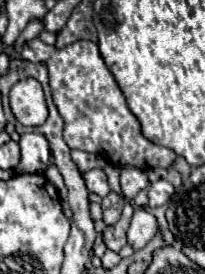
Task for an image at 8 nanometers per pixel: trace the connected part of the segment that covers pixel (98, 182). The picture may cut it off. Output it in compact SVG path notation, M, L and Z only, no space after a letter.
M92 169L84 173L84 181L90 193L98 193L100 197L106 197L110 193L108 181L106 181L106 173L102 169Z

